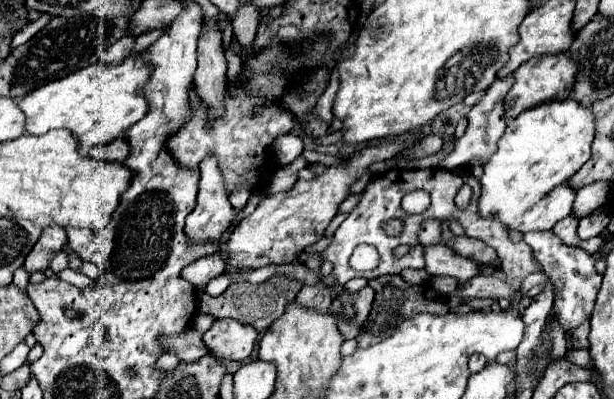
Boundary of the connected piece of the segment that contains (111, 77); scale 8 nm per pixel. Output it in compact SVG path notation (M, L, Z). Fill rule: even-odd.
M141 53L139 55L131 55L127 57L123 63L119 65L89 65L85 69L79 69L71 75L67 75L65 79L59 81L51 81L27 95L23 95L19 99L19 109L25 115L25 133L27 135L45 135L51 129L67 129L75 135L77 143L81 147L95 147L95 145L105 145L111 143L121 131L125 131L127 127L131 127L133 123L137 123L139 119L143 119L147 115L147 101L143 95L143 85L149 77L149 67L143 63Z

